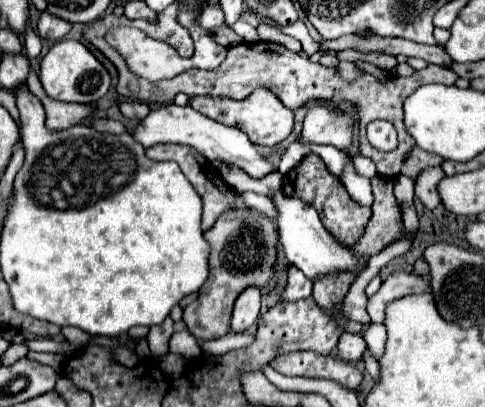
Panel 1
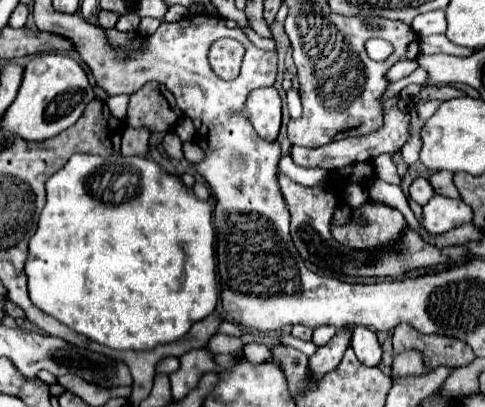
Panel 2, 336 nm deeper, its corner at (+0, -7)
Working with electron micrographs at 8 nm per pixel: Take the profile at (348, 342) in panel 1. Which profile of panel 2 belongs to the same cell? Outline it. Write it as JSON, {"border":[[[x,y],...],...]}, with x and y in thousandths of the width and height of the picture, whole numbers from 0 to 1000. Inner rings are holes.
{"border":[[[738,799],[730,808],[722,848],[726,848],[734,877],[759,902],[771,902],[788,877],[788,857],[784,857],[784,843],[775,833],[775,818],[751,799]]]}

